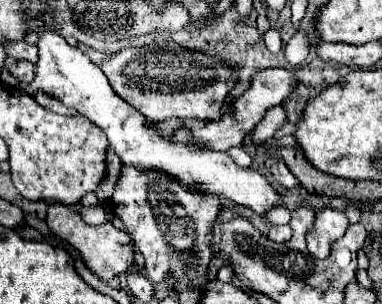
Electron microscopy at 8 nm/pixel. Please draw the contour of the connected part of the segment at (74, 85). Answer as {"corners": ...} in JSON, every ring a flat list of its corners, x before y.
{"corners":[[45,23,43,27,33,27,31,31,39,35,37,41,39,61,37,61,35,81,30,84,20,83,17,89,24,93,45,91,51,97,59,99,63,105,83,113,89,121,101,127,101,131,109,139,109,147,115,149,115,153,125,165,135,165,137,169,165,171,175,179,179,179,183,185,201,189,205,193,223,195,237,205,245,205,253,209,255,213,267,213,271,207,281,205,279,195,261,173,253,169,241,169,239,165,233,163,233,159,227,153,203,151,199,147,191,147,191,135,187,129,179,129,173,143,161,139,155,131,145,127,143,115,135,111,135,107,131,107,111,89,103,71,85,53,81,53,75,45,69,45,57,33,49,31]]}

